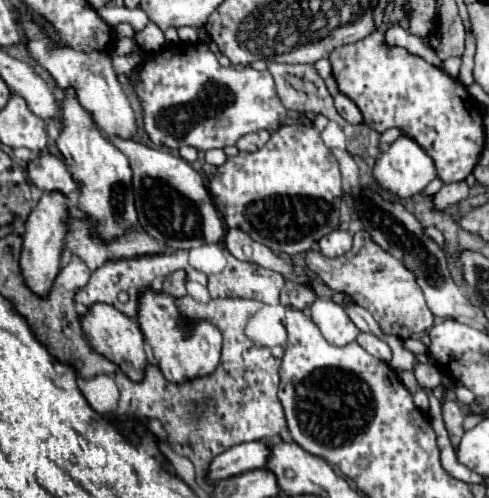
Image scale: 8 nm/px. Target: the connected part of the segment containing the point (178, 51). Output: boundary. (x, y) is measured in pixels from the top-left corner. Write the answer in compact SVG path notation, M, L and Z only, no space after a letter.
M179 42L167 46L163 52L147 58L137 68L137 84L135 84L137 98L143 106L145 114L145 130L155 144L163 144L167 148L181 148L181 146L195 146L197 150L211 150L211 148L225 148L235 144L241 136L257 130L275 132L283 120L287 118L287 110L281 104L273 76L265 72L257 72L251 66L229 66L223 68L217 56L209 50L205 42Z

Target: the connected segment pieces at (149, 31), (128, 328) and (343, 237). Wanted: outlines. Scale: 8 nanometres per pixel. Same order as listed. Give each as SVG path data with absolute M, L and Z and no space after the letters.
M149 22L143 30L135 34L135 42L145 52L159 52L165 46L165 36L153 22Z
M93 304L83 314L81 328L83 328L83 334L91 342L95 352L103 354L105 358L109 358L111 362L121 366L121 370L129 378L133 378L133 380L143 378L145 366L147 366L147 354L145 354L145 346L143 346L145 344L143 334L139 332L139 326L137 326L135 320L131 320L123 312L111 308L111 304Z
M343 230L329 232L327 236L323 236L323 240L319 240L319 248L329 258L343 256L345 252L351 250L351 234L343 232Z

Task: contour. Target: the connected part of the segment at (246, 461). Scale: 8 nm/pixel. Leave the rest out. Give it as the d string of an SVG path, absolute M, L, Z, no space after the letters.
M255 440L247 444L237 444L223 452L223 456L215 456L211 462L211 482L219 482L229 476L237 476L255 468L263 468L271 456L271 444Z

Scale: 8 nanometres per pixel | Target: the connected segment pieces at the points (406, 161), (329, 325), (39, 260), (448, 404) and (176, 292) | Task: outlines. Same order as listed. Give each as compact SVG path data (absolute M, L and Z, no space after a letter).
M403 134L381 154L381 158L375 162L373 174L375 174L375 180L385 190L393 192L399 198L409 198L423 192L423 188L437 176L437 170L435 170L433 158L413 138Z
M317 298L309 306L309 312L313 322L317 324L317 328L321 330L321 334L329 344L345 346L351 340L355 340L359 334L359 328L351 324L351 318L347 316L347 312L341 306L337 306L333 300Z
M47 192L39 200L39 204L33 208L29 220L27 220L27 230L23 234L23 246L21 246L21 274L29 290L37 296L47 296L55 276L59 274L59 260L63 254L63 238L67 232L65 220L67 220L69 208L65 202L65 196L59 192Z
M445 400L443 402L443 420L445 420L445 428L449 432L449 440L453 444L453 448L457 450L459 446L459 440L463 436L463 418L465 418L465 412L457 406L457 402L453 400Z
M175 270L171 272L169 276L165 276L165 282L163 282L163 290L169 292L173 298L179 298L179 296L185 296L185 270Z

